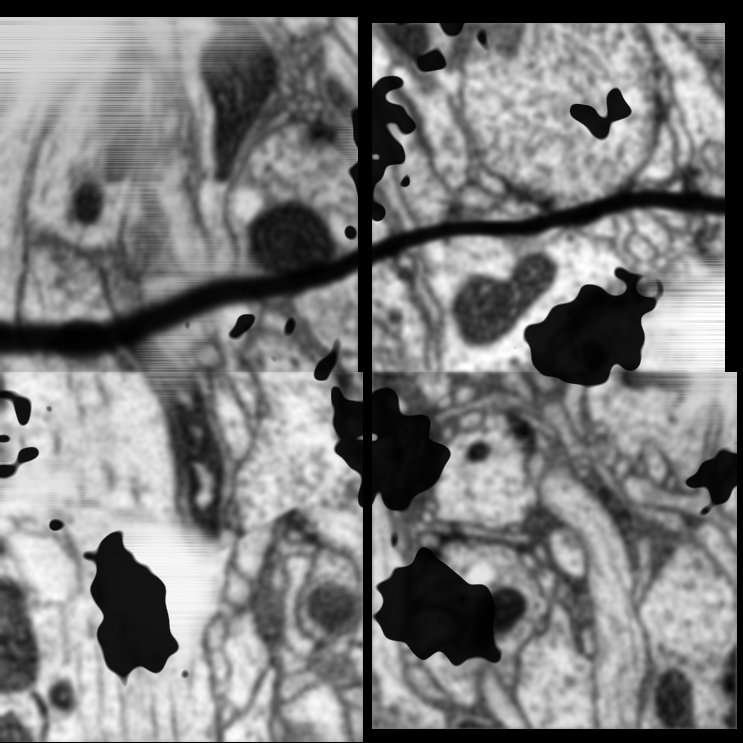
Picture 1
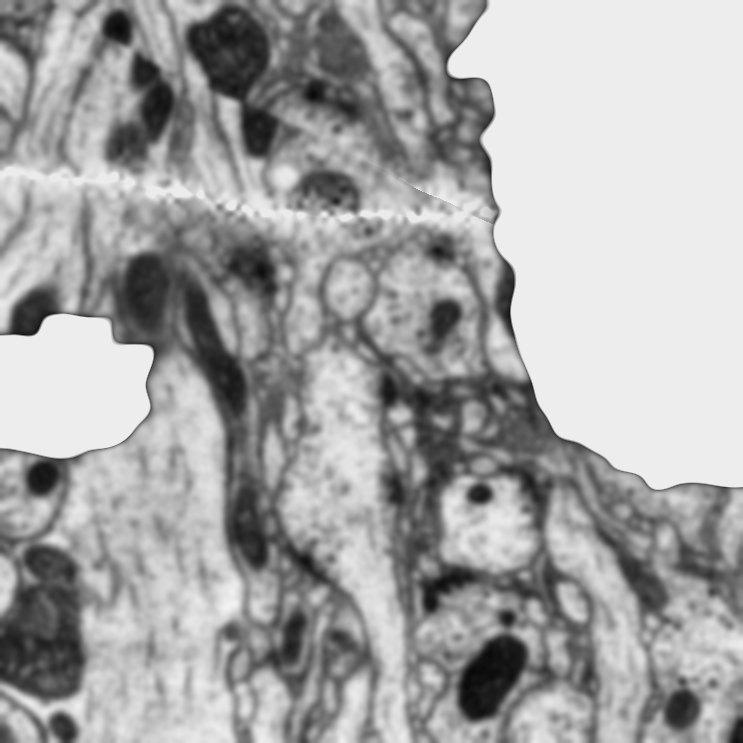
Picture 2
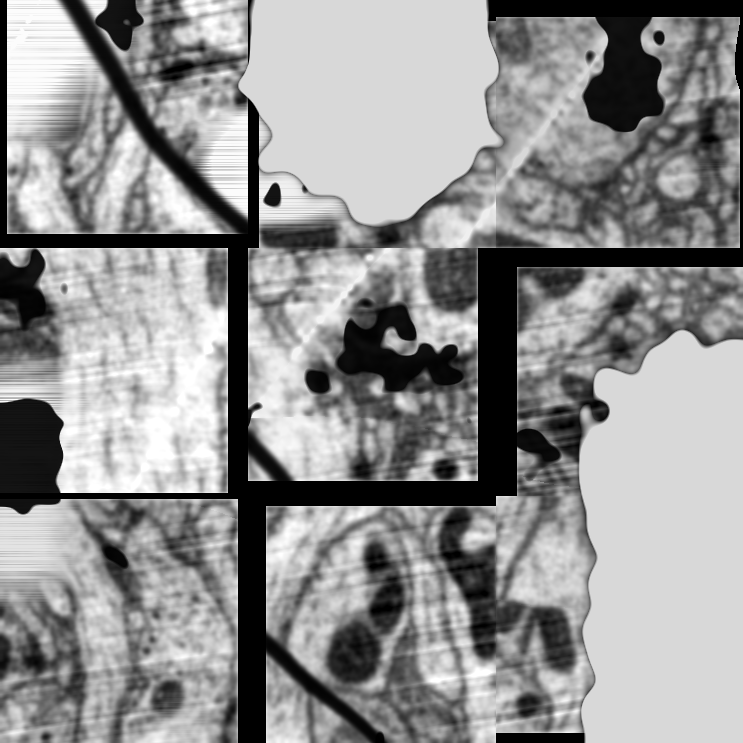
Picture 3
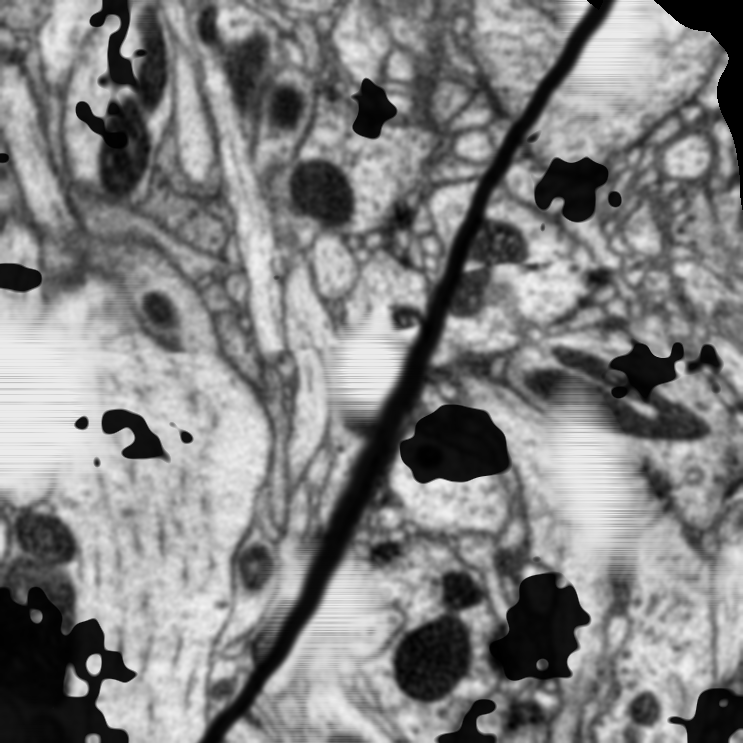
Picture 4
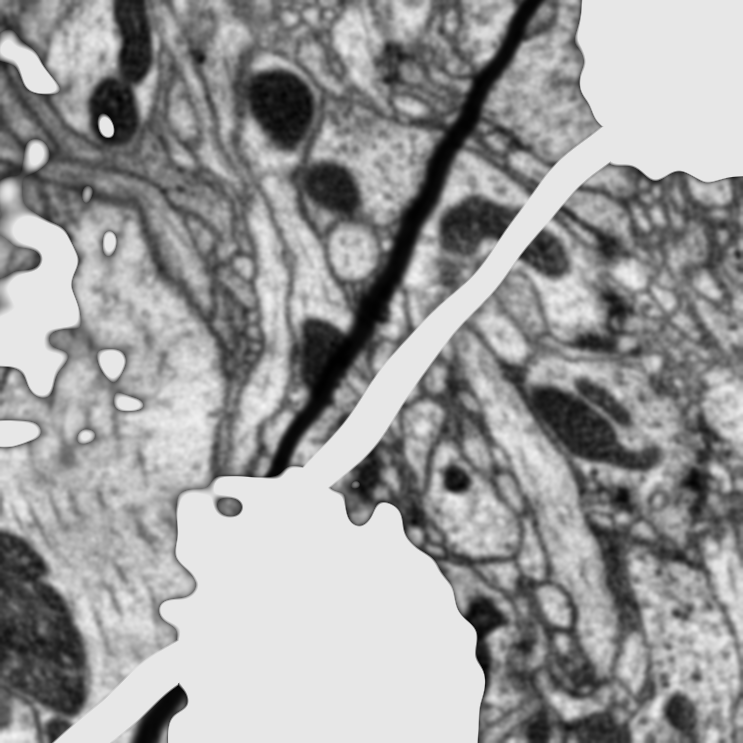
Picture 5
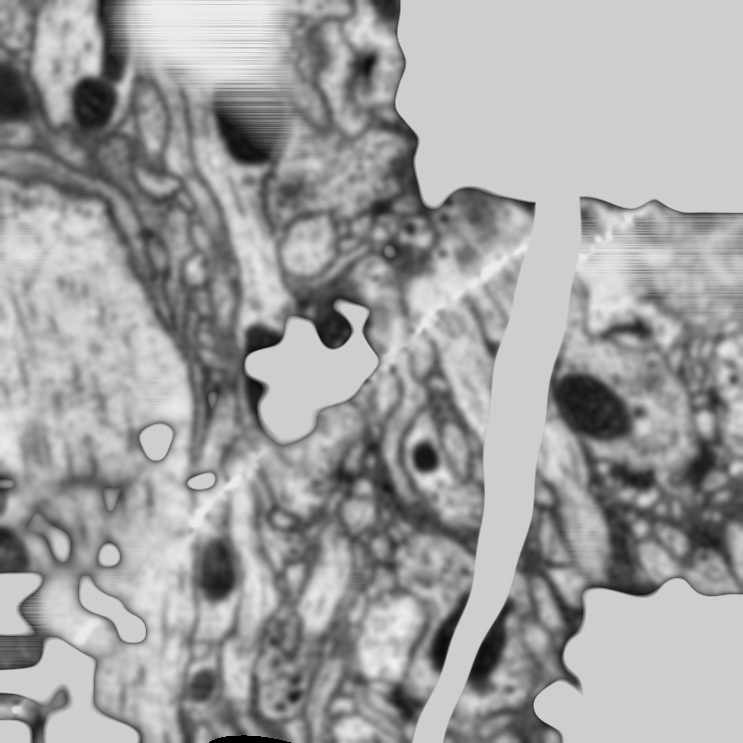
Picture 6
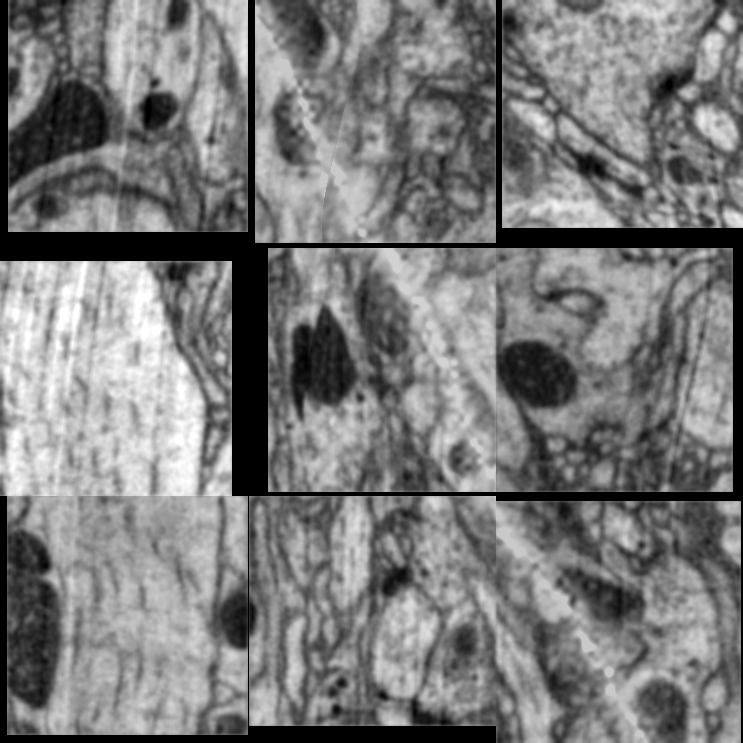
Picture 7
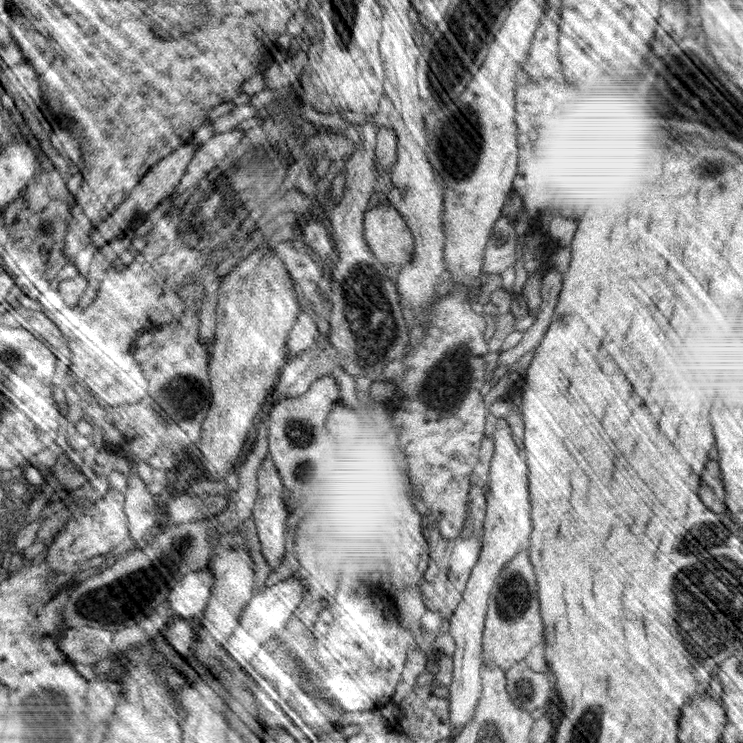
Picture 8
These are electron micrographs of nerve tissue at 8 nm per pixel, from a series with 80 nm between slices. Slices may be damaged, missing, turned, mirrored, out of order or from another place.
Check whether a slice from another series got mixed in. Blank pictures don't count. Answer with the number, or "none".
none

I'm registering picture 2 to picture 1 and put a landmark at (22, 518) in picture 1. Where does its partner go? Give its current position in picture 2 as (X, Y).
(80, 533)

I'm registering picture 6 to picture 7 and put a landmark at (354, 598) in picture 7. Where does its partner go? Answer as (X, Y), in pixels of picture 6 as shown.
(331, 591)

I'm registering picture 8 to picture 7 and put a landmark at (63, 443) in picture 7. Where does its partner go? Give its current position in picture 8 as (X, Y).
(651, 407)

